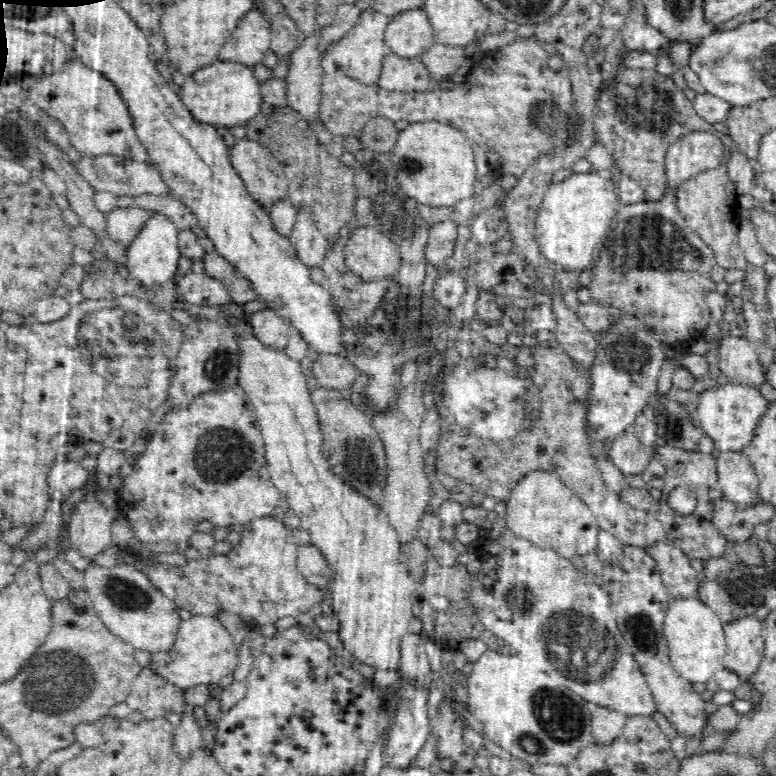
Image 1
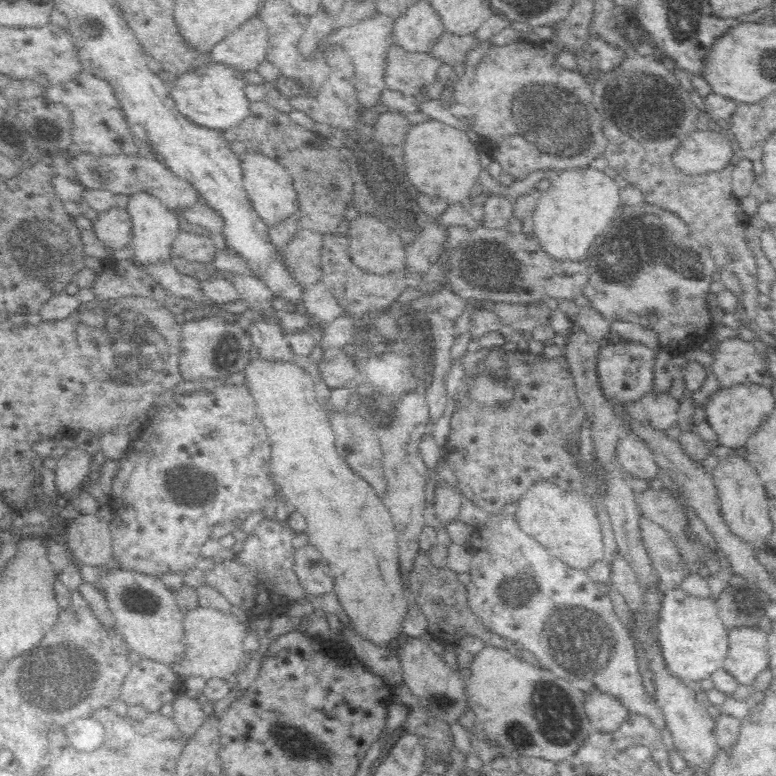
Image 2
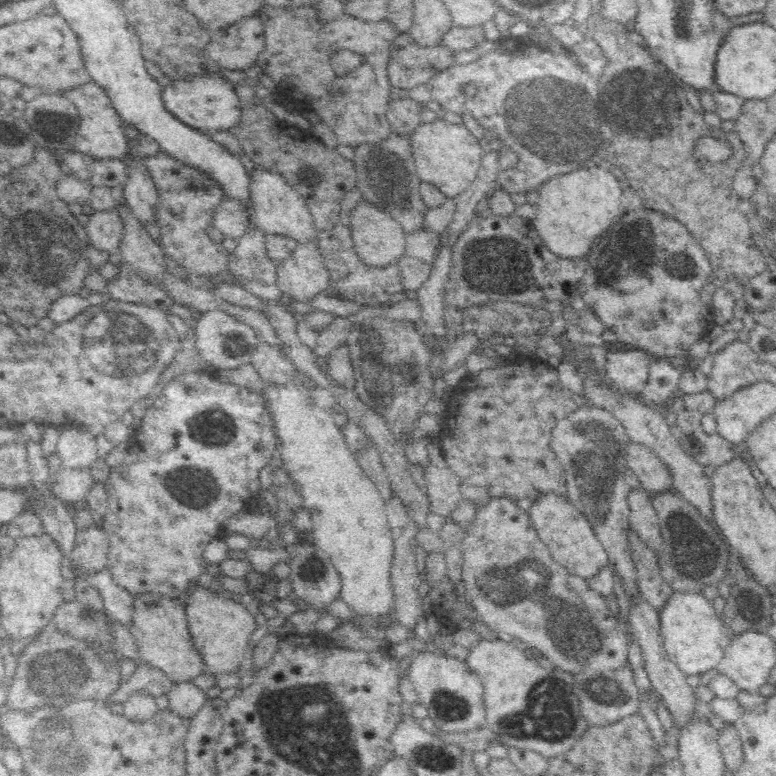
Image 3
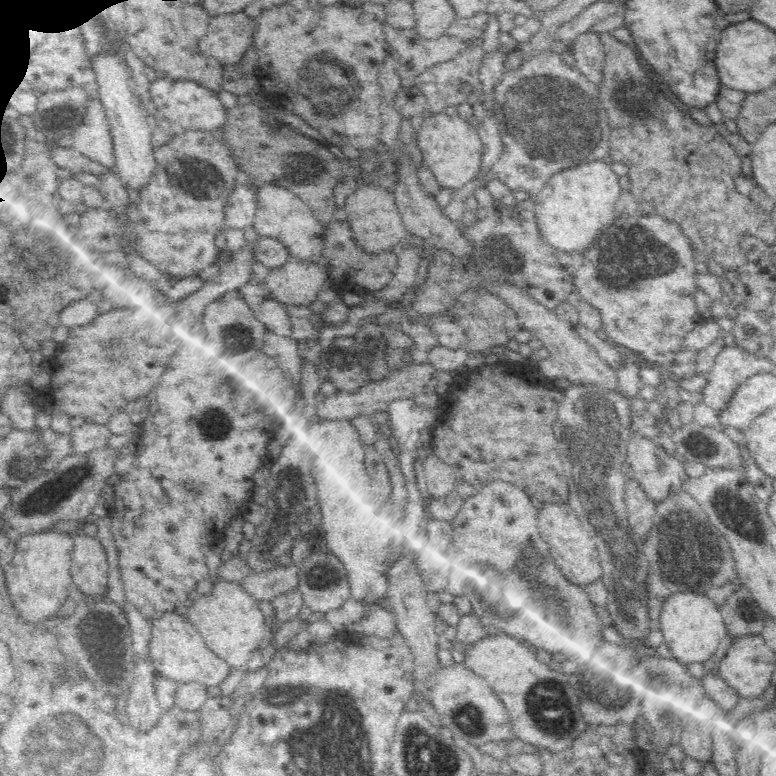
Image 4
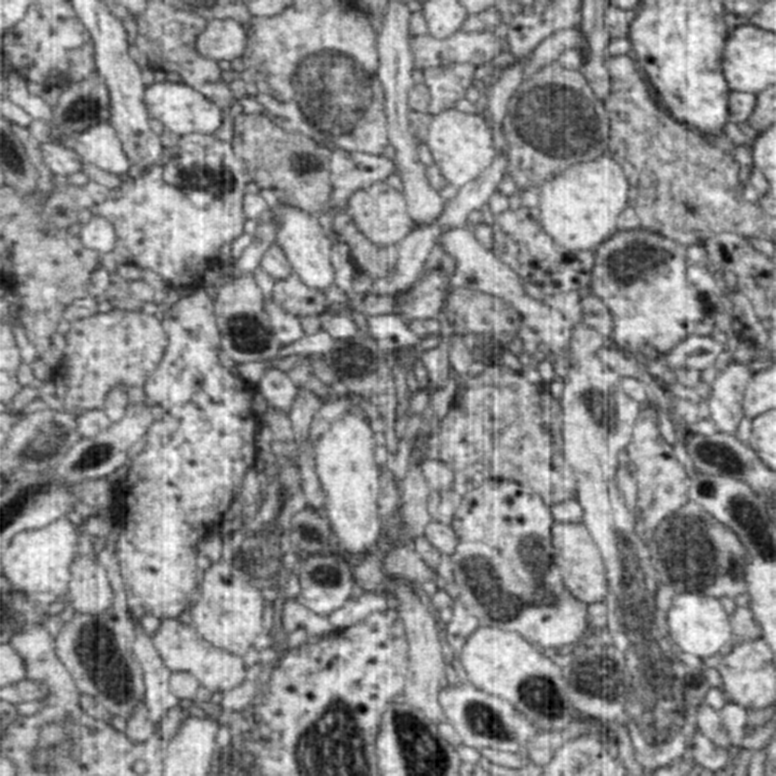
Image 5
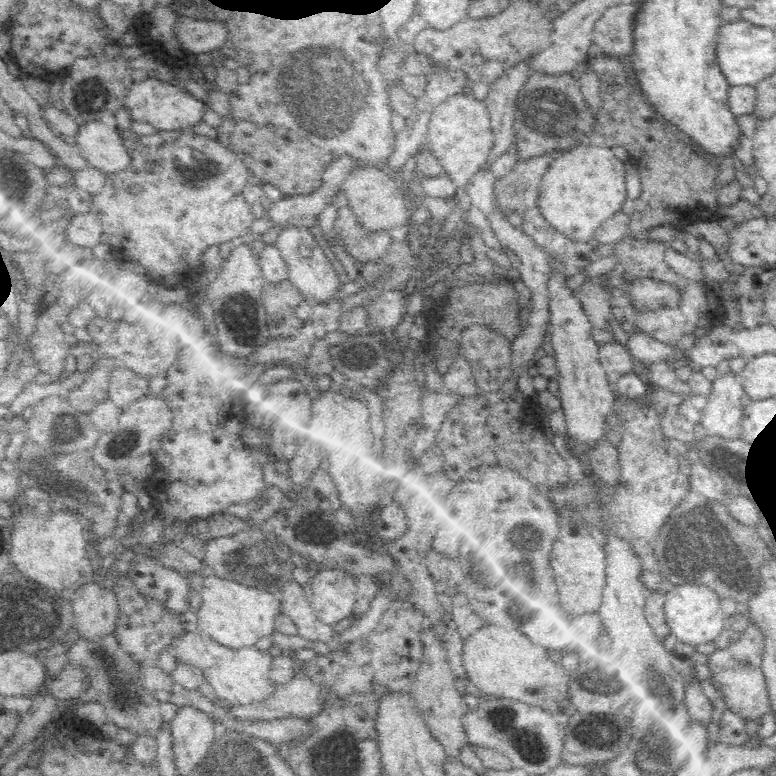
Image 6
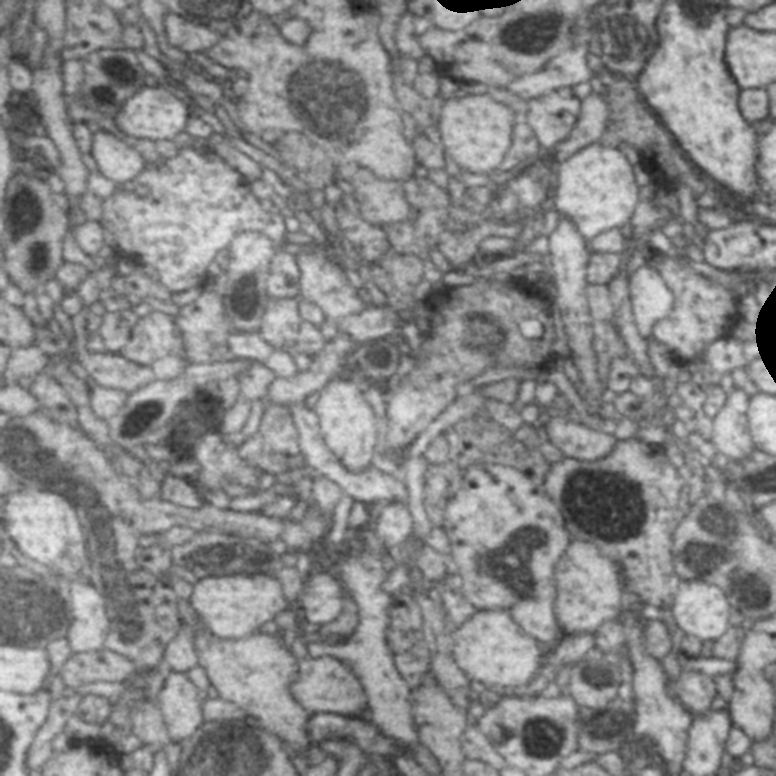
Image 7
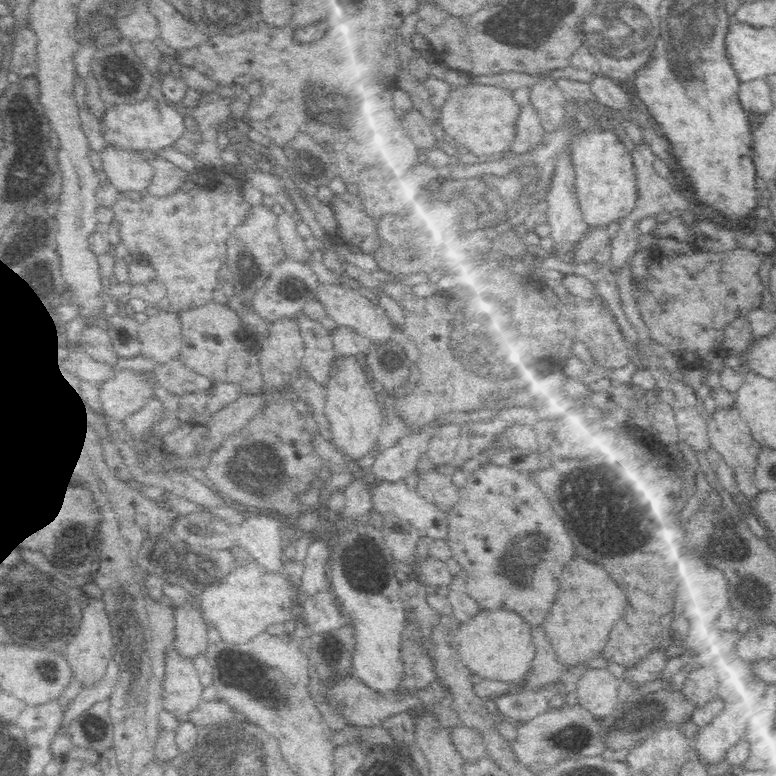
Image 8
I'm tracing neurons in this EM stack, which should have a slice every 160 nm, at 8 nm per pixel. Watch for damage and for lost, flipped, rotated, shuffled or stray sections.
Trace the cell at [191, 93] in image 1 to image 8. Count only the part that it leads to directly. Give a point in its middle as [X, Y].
[150, 126]

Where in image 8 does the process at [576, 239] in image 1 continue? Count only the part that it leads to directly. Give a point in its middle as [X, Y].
[607, 185]

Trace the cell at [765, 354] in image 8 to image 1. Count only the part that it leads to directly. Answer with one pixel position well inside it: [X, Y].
[729, 414]

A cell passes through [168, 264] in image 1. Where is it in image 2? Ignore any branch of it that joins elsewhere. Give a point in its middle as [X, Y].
[155, 228]

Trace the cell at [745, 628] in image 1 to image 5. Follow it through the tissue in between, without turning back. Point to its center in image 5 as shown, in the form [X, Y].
[750, 679]

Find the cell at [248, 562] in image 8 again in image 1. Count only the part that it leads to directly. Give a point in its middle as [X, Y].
[204, 654]

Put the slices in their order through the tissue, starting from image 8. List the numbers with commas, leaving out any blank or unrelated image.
8, 7, 6, 5, 4, 3, 2, 1

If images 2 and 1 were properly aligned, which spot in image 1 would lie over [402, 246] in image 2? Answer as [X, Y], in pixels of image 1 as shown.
[402, 246]

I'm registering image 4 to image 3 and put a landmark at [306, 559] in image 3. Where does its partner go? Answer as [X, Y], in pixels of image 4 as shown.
[310, 562]

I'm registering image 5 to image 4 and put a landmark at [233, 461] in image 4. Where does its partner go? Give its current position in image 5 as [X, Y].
[229, 458]

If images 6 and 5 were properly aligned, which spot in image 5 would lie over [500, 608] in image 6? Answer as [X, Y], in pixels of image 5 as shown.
[493, 604]

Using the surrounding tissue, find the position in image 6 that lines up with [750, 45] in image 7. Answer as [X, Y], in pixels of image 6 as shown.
[744, 40]

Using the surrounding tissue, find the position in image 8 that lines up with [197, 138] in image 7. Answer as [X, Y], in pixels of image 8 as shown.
[201, 144]

